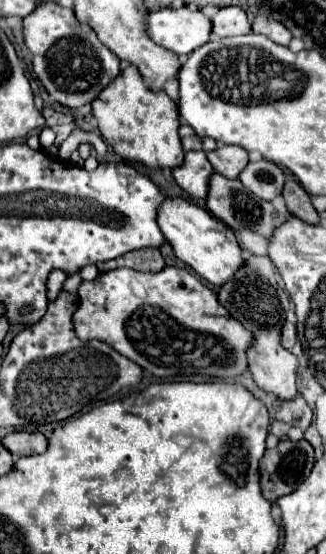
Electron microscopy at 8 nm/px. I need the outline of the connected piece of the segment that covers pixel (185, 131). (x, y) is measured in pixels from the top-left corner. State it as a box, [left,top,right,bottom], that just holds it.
[179,123,217,151]

